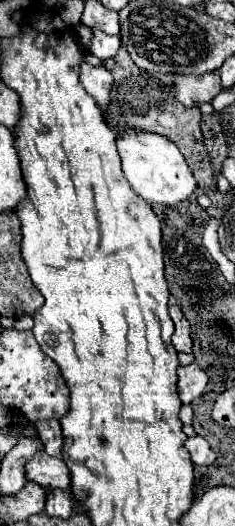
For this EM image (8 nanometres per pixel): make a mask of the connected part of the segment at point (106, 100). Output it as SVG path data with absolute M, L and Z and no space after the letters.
M82 63L80 73L84 89L96 99L98 107L102 109L106 121L108 121L108 107L110 107L110 87L112 87L112 75L104 67L92 67L88 63Z

